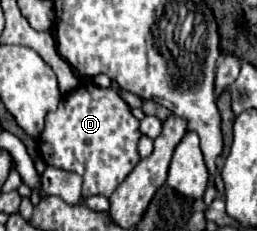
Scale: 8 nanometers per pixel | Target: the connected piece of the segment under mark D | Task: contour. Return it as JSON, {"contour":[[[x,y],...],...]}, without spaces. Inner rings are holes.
{"contour":[[[82,84],[62,98],[58,108],[46,116],[46,128],[38,140],[42,160],[82,176],[82,196],[110,196],[140,162],[138,120],[128,102],[114,88]]]}

